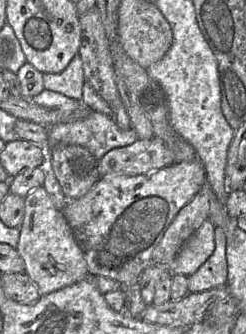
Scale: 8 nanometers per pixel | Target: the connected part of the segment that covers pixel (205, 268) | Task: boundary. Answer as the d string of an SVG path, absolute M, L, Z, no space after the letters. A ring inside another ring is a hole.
M219 226L215 227L214 240L213 254L194 274L188 276L189 293L200 293L227 285L226 235Z

